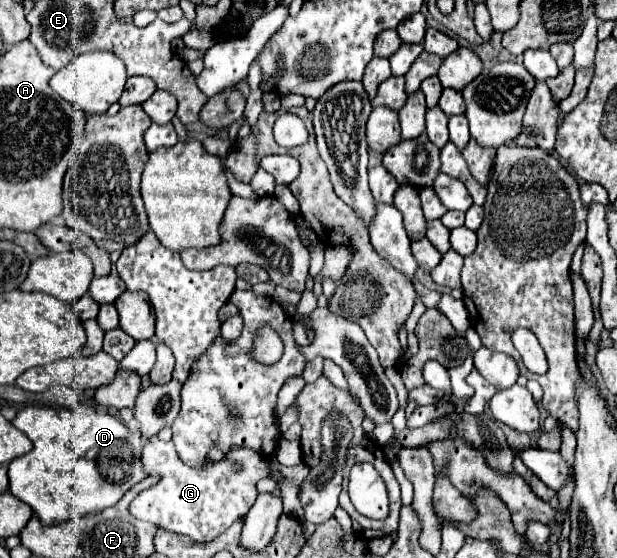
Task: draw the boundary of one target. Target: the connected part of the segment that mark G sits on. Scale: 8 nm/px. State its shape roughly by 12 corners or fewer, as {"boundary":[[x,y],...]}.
{"boundary":[[172,441],[143,446],[159,482],[139,520],[209,542],[245,516],[265,458],[231,448],[187,466]]}

